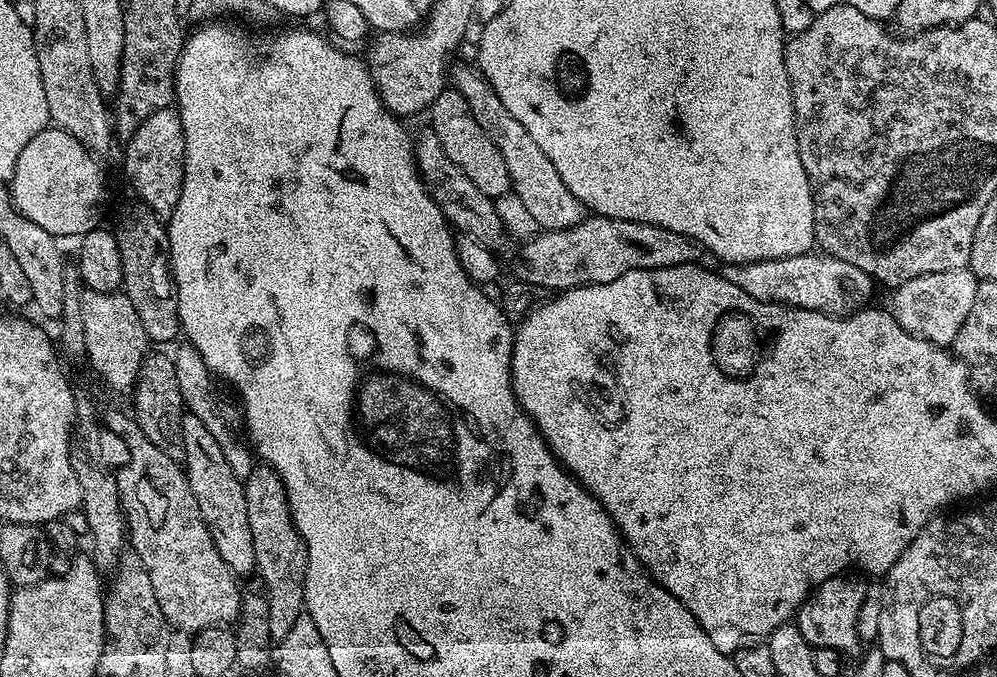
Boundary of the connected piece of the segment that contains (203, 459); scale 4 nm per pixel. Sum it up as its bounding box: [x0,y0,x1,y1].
[180,414,256,578]

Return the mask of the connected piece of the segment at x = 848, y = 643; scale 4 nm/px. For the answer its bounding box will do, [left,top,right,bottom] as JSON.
[794,574,869,652]

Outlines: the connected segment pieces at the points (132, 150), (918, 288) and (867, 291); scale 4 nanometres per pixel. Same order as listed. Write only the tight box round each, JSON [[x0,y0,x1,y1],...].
[[124,106,184,218],[890,268,977,346],[722,251,874,318]]

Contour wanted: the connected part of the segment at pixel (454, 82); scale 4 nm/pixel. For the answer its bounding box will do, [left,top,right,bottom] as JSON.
[450,63,586,232]

